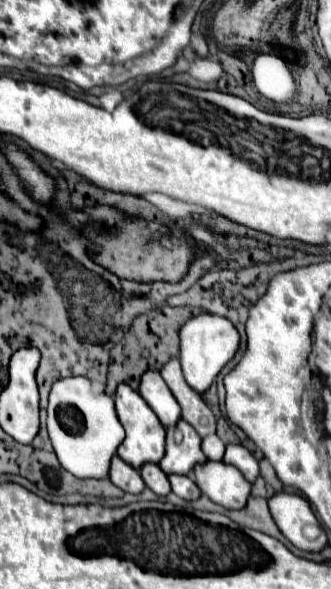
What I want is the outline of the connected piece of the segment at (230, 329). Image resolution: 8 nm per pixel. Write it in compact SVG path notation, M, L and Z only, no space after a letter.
M199 314L187 320L185 326L181 328L181 356L179 356L187 384L195 392L203 394L213 384L221 368L235 356L237 348L239 348L239 334L227 318L215 314Z

